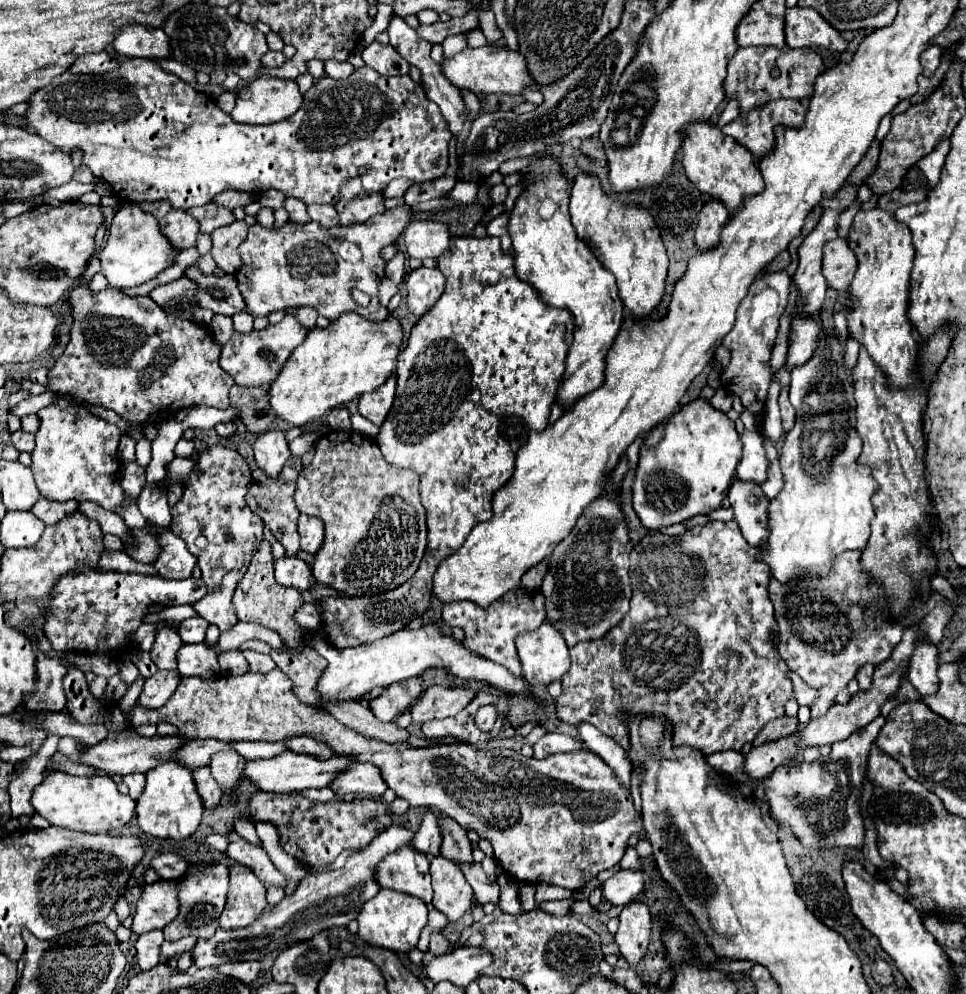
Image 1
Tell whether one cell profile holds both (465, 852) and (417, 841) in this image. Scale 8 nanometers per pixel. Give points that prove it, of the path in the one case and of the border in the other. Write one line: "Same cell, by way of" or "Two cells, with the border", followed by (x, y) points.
Two cells, with the border (439, 814), (438, 825), (440, 826), (442, 836), (441, 856)

